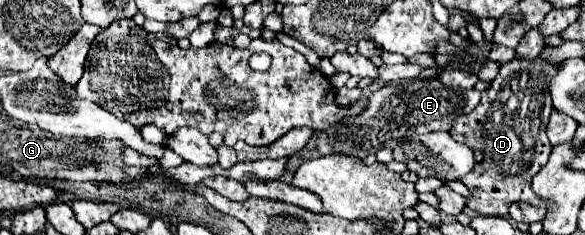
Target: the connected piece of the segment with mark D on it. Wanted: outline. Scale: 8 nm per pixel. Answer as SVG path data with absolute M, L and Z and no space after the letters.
M542 57L536 61L508 61L500 67L490 87L482 91L478 107L454 121L450 129L452 137L458 143L468 145L476 159L474 171L462 181L472 193L472 199L468 199L466 205L476 213L504 217L508 205L516 201L548 207L548 201L540 201L540 197L532 193L532 177L546 165L552 149L552 145L548 145L548 137L544 137L544 129L552 113L548 81L560 65L562 63L550 63Z

